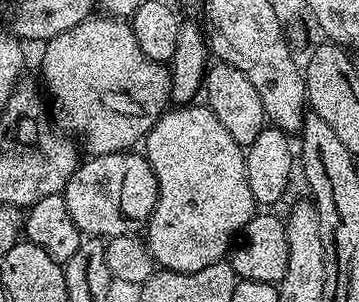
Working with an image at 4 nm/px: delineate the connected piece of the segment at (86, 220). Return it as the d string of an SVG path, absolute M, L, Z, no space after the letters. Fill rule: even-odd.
M136 151L88 157L87 160L76 166L76 173L70 175L62 196L66 203L66 211L70 211L70 219L74 219L81 234L104 239L136 235L147 226L152 217L158 199L158 179L154 175L147 157Z

